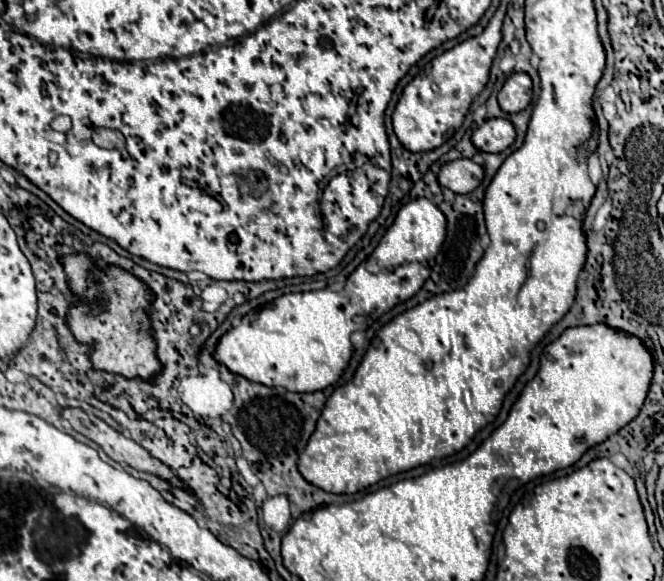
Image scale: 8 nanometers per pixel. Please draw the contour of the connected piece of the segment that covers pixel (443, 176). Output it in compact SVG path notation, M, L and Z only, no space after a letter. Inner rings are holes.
M468 158L446 162L438 172L438 184L454 194L472 192L484 178L484 170Z

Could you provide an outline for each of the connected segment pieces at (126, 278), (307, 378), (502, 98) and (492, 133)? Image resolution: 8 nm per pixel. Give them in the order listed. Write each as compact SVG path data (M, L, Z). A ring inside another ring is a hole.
M66 256L62 258L66 276L70 280L70 286L76 294L84 296L84 304L70 308L68 312L68 326L74 332L76 340L80 342L94 342L92 352L92 364L94 368L116 372L122 376L140 376L150 378L160 370L160 362L156 358L156 346L152 342L152 336L148 332L150 318L146 316L144 308L150 304L150 292L144 288L144 284L134 278L132 274L126 274L120 268L110 266L106 272L98 272L92 262L82 256ZM92 298L106 298L108 306L102 306L100 312L92 312L88 308L88 302Z
M416 198L408 202L398 210L394 224L390 226L388 234L384 234L373 253L350 274L348 280L350 286L354 286L354 292L348 294L348 298L344 298L344 292L332 292L332 290L284 294L276 298L270 306L250 310L248 314L242 316L238 328L230 328L228 332L224 332L214 348L214 360L220 366L226 366L230 372L264 386L282 386L290 392L324 390L326 386L334 384L340 378L342 370L346 368L352 356L350 334L368 328L378 316L382 316L396 304L412 298L422 288L422 284L430 276L428 260L438 254L444 236L446 236L446 218L434 202L430 202L428 198ZM396 268L402 268L402 274L392 274Z
M512 74L498 92L498 104L506 114L524 110L532 100L532 80L528 74Z
M492 118L474 130L472 144L482 152L498 154L506 150L514 142L514 138L516 138L516 132L510 120Z

